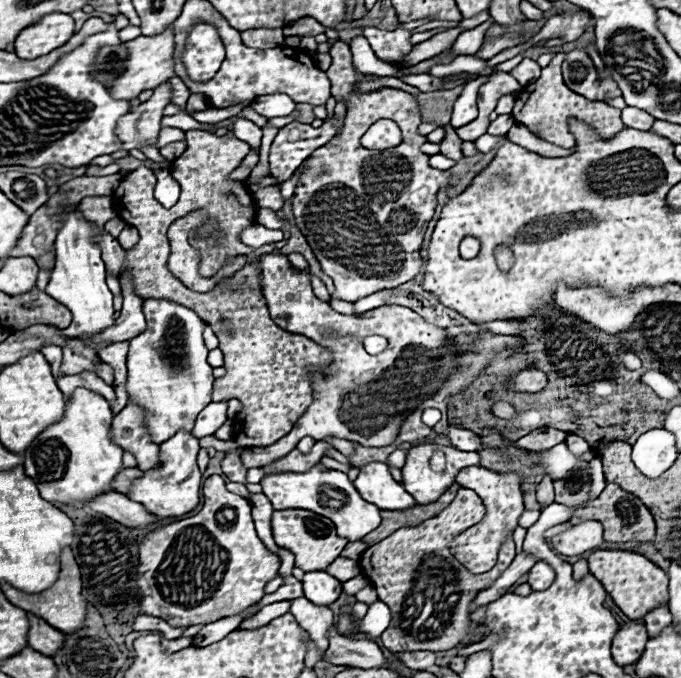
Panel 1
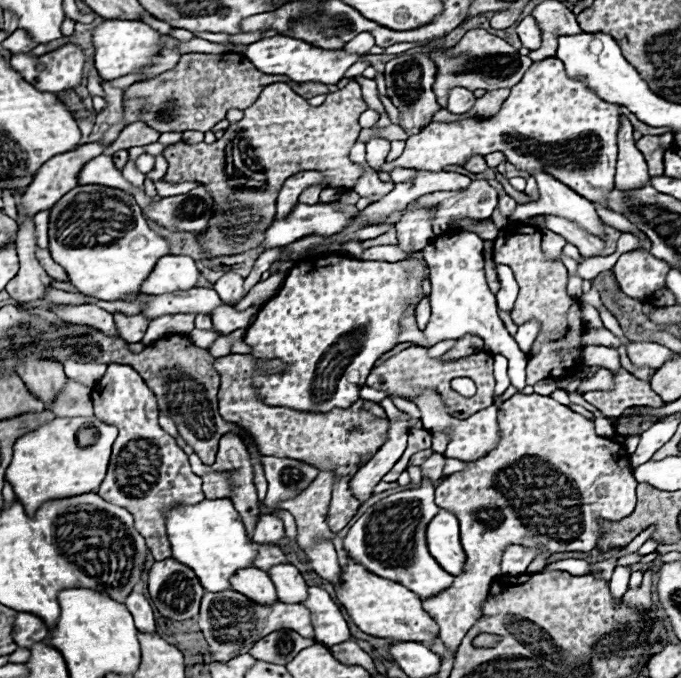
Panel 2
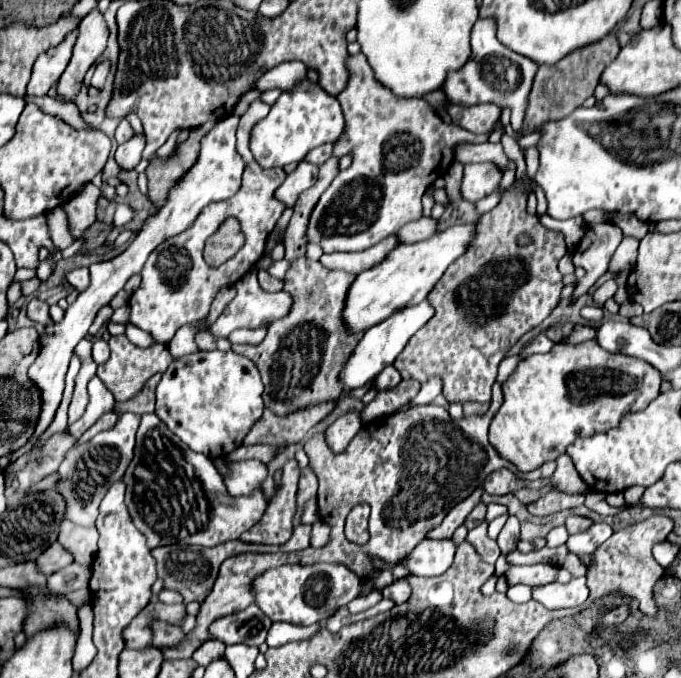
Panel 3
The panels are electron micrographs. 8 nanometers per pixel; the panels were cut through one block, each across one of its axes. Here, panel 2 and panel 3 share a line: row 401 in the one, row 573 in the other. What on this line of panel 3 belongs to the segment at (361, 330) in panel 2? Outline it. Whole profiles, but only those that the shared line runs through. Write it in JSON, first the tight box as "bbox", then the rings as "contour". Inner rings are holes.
{"bbox":[252,564,362,626],"contour":[[[284,564],[256,576],[252,582],[254,604],[272,622],[290,622],[298,626],[310,626],[328,618],[338,608],[354,600],[360,590],[362,580],[344,564]]]}

